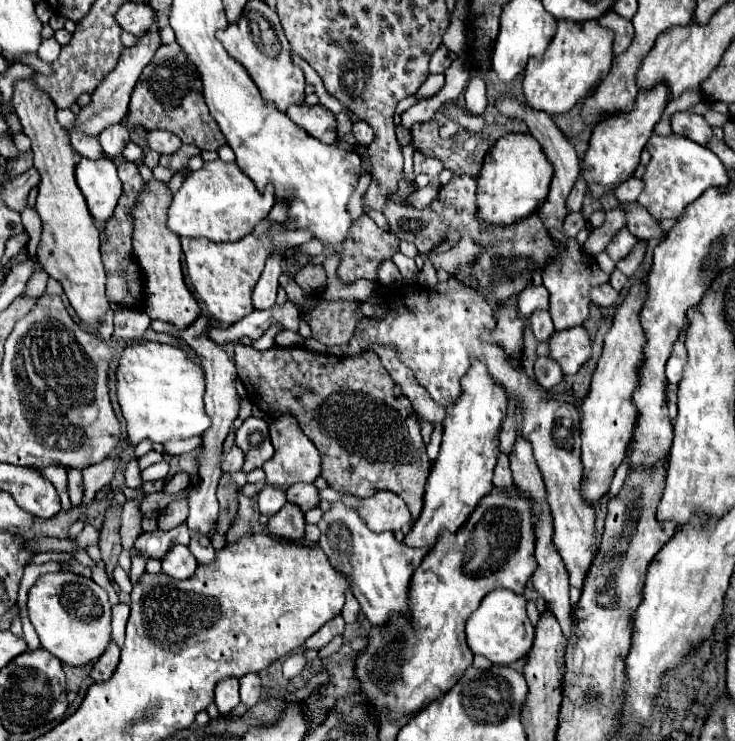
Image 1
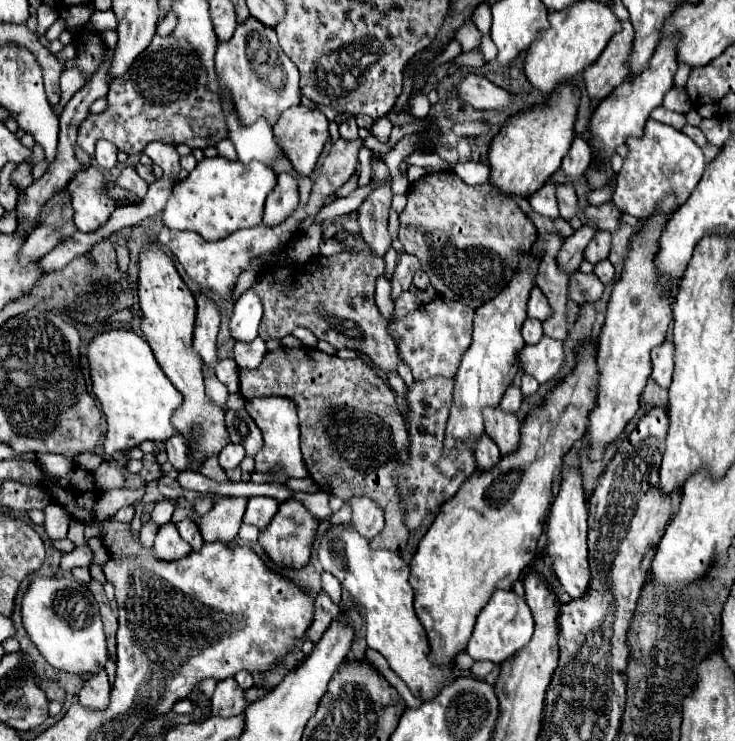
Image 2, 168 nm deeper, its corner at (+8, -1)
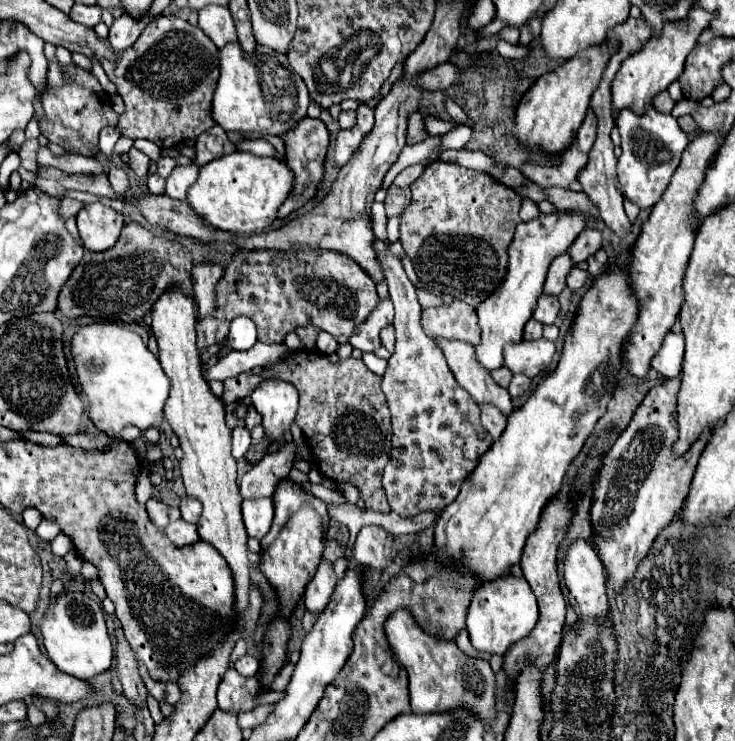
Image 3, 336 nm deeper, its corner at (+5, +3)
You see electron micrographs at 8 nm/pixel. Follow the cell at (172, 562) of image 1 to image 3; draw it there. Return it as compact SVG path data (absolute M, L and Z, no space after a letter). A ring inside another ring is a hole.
M185 520L169 522L169 526L165 528L165 536L167 536L175 546L189 546L189 544L193 544L193 542L199 540L197 526L185 524Z

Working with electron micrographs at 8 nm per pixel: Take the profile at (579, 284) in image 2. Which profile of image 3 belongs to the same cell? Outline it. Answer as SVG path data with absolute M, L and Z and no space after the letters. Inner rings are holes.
M573 266L571 272L569 272L569 276L567 276L567 286L569 286L573 292L577 292L579 288L583 288L583 286L587 284L587 280L589 280L589 272Z

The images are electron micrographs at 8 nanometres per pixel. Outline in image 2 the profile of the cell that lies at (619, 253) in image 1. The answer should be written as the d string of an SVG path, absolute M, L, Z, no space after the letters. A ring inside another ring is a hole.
M596 232L596 234L594 234L594 240L590 240L590 244L586 246L584 260L588 260L590 264L596 264L596 262L608 258L610 240L612 240L610 232Z

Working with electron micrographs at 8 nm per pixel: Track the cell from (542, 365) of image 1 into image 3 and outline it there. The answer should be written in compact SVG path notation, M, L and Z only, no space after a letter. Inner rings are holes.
M515 374L513 376L513 380L511 380L511 384L509 384L509 394L515 398L515 396L523 396L527 390L529 390L529 386L531 386L531 378L527 378L525 374Z

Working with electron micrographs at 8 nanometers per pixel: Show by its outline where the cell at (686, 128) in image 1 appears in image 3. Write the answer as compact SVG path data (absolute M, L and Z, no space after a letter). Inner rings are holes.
M661 92L661 96L657 96L657 100L653 100L653 106L657 112L663 112L663 114L671 114L675 102L669 98L667 92Z

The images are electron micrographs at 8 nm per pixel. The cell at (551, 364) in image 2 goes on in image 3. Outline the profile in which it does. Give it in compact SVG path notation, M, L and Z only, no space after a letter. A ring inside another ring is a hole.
M547 338L531 340L531 342L517 342L505 346L505 366L511 372L527 374L529 378L535 378L539 372L543 372L555 354L555 342Z

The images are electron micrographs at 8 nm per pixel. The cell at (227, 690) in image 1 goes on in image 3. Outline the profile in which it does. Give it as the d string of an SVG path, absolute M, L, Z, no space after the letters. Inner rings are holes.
M233 668L227 670L217 690L219 708L225 712L233 712L233 714L249 712L255 706L273 704L279 698L281 698L281 692L265 692L261 690L255 678L243 678Z

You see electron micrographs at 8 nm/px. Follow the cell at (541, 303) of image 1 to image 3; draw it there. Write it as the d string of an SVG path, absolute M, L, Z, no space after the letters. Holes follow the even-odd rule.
M541 294L537 300L537 310L533 314L535 320L539 320L541 324L555 324L559 314L559 300L557 296L551 294Z

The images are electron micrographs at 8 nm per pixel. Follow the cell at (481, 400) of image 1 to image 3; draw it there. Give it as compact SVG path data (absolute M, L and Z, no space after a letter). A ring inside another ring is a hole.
M553 212L543 214L537 220L521 222L517 226L513 244L509 246L509 266L505 282L477 308L479 328L481 328L481 344L475 346L477 362L487 370L497 370L503 366L503 346L507 342L523 340L523 326L533 316L533 308L537 306L537 296L543 292L545 274L553 258L561 252L569 250L577 234L585 228L589 216L583 212Z

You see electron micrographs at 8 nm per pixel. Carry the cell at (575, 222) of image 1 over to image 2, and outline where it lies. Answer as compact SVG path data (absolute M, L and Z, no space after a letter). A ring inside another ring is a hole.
M558 184L558 208L560 208L560 216L564 220L576 216L578 212L578 202L576 202L576 192L572 188L572 184Z

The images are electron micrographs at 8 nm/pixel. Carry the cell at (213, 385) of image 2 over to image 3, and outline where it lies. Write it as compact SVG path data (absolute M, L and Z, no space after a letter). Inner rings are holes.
M243 250L235 254L235 258L229 262L223 278L217 284L217 312L209 316L209 320L203 320L197 324L197 346L199 352L205 352L211 344L225 340L229 322L237 314L253 316L253 322L259 330L259 342L263 344L281 344L289 332L293 332L299 326L313 324L325 332L329 332L339 344L349 342L353 328L361 326L367 316L375 310L379 302L375 282L371 276L347 254L335 252L335 250Z

